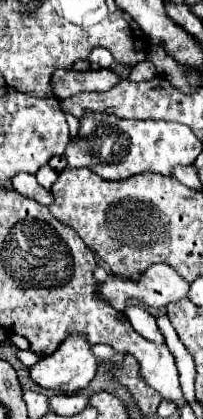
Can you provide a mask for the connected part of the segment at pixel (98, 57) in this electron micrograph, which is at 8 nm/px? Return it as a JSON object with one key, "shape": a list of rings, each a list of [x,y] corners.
{"shape":[[[101,47],[93,49],[93,53],[89,55],[89,59],[91,59],[93,63],[99,63],[103,69],[109,69],[109,67],[115,63],[113,55],[111,55],[107,49],[101,49]]]}

